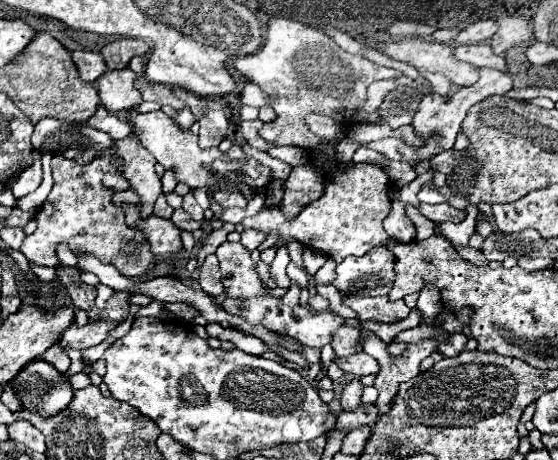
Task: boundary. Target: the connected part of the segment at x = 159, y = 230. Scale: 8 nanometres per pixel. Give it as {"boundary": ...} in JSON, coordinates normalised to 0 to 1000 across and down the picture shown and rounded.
{"boundary":[[[220,446],[220,454],[228,454],[228,485],[256,493],[260,511],[271,515],[271,541],[278,546],[278,559],[317,554],[328,546],[324,498],[310,480],[278,467],[271,467],[267,476],[249,476],[246,446]]]}

